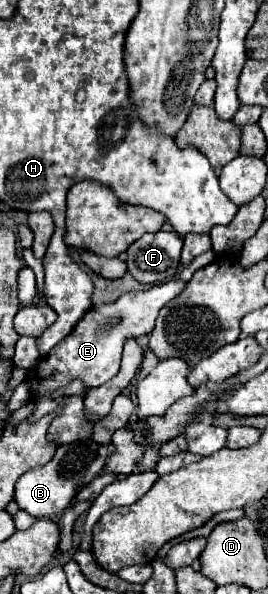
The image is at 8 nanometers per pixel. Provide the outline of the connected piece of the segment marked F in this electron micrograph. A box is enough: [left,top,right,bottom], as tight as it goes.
[127,233,183,283]

